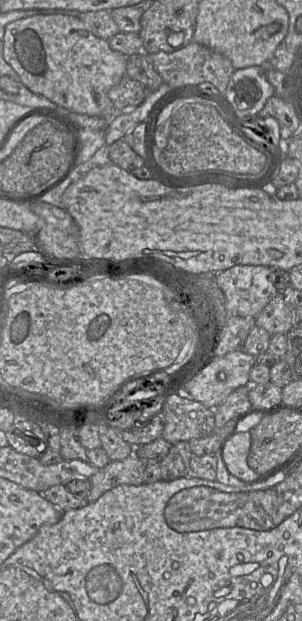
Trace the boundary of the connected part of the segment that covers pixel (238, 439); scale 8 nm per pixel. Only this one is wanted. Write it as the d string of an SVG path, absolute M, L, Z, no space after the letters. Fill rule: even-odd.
M239 431L231 435L223 443L218 453L228 471L247 484L255 483L261 479L260 475L253 471L247 463L250 446L250 432Z

